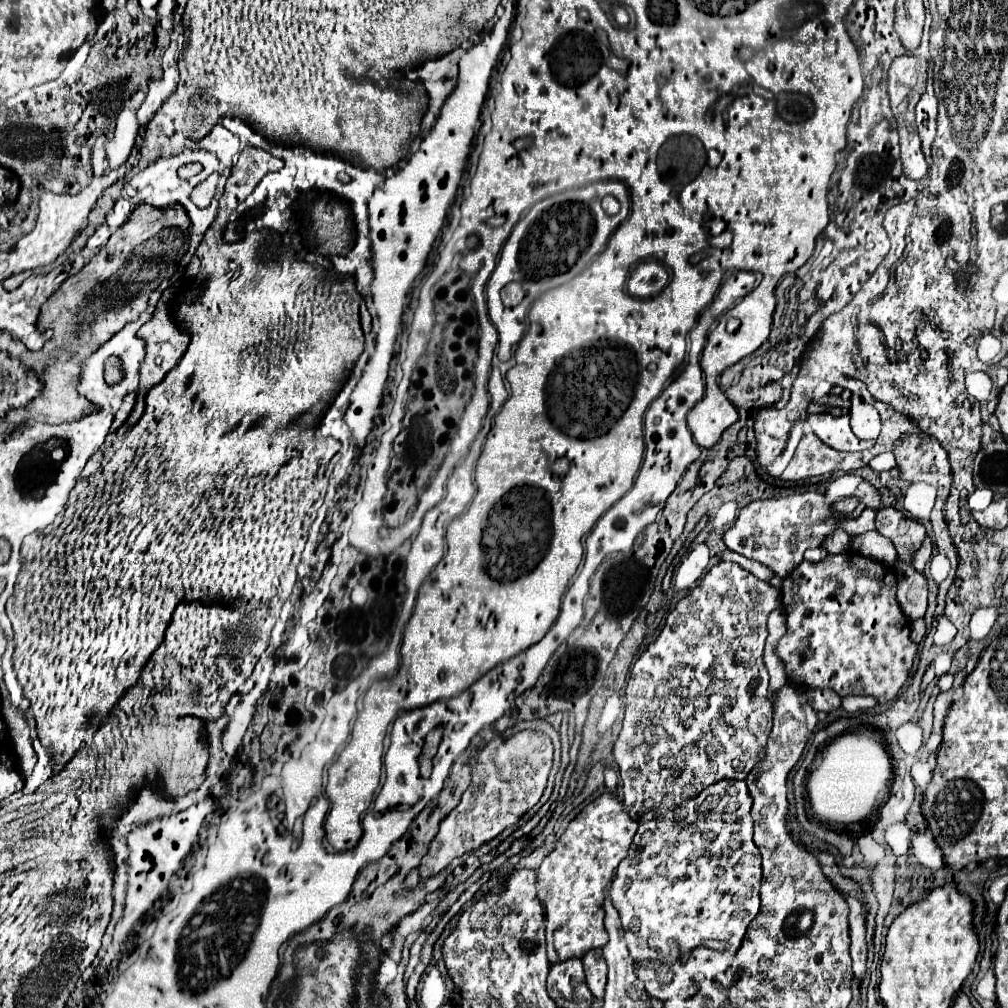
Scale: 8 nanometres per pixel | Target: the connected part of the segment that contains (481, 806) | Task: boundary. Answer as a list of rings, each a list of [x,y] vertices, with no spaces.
[[[520,731],[520,733],[512,735],[510,739],[494,737],[482,749],[482,753],[478,755],[478,761],[472,765],[472,783],[470,783],[468,791],[462,795],[462,801],[458,803],[458,807],[452,809],[452,813],[440,823],[438,835],[432,839],[428,853],[422,857],[422,863],[418,865],[418,873],[420,873],[418,885],[424,885],[430,877],[434,877],[442,869],[446,869],[456,857],[462,857],[464,853],[478,849],[480,845],[484,845],[490,839],[494,839],[496,835],[500,835],[506,827],[518,823],[518,819],[526,811],[530,811],[542,797],[550,769],[552,769],[552,741],[548,735],[538,733],[538,731]]]

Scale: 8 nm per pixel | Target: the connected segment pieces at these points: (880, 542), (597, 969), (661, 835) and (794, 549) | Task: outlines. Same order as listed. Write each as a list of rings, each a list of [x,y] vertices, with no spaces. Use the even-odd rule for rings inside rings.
[[[876,531],[864,533],[864,535],[856,535],[852,537],[852,549],[864,557],[870,557],[874,561],[880,561],[888,567],[892,567],[896,563],[896,549],[894,545],[882,537]]]
[[[600,949],[588,951],[582,957],[582,963],[584,963],[584,973],[586,973],[586,983],[592,995],[602,997],[604,987],[606,987],[606,961],[602,959],[602,951]]]
[[[722,779],[674,811],[638,827],[628,851],[630,855],[618,865],[610,897],[622,919],[628,951],[634,959],[634,973],[644,981],[650,997],[660,1001],[672,997],[686,999],[692,997],[702,983],[712,983],[716,975],[730,967],[748,925],[758,915],[762,857],[752,837],[744,833],[750,807],[752,799],[746,783],[742,779]],[[728,803],[738,803],[738,809],[728,811]],[[676,813],[684,813],[684,817],[676,819]]]
[[[808,491],[788,497],[772,497],[764,501],[752,501],[742,507],[738,519],[724,533],[724,543],[730,551],[740,553],[748,559],[756,559],[770,567],[778,577],[790,575],[798,563],[804,561],[806,549],[822,547],[824,539],[830,537],[838,525],[844,521],[844,515],[826,501],[824,493]]]

